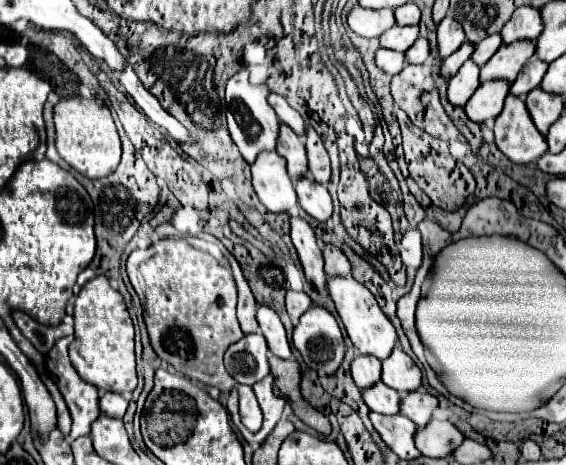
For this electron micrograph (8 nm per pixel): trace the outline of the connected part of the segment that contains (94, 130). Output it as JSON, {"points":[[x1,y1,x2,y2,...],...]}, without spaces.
{"points":[[69,97,55,105,55,145,61,159,65,159,75,171,89,179,101,179,111,175,121,157,119,135,109,107,101,99]]}

